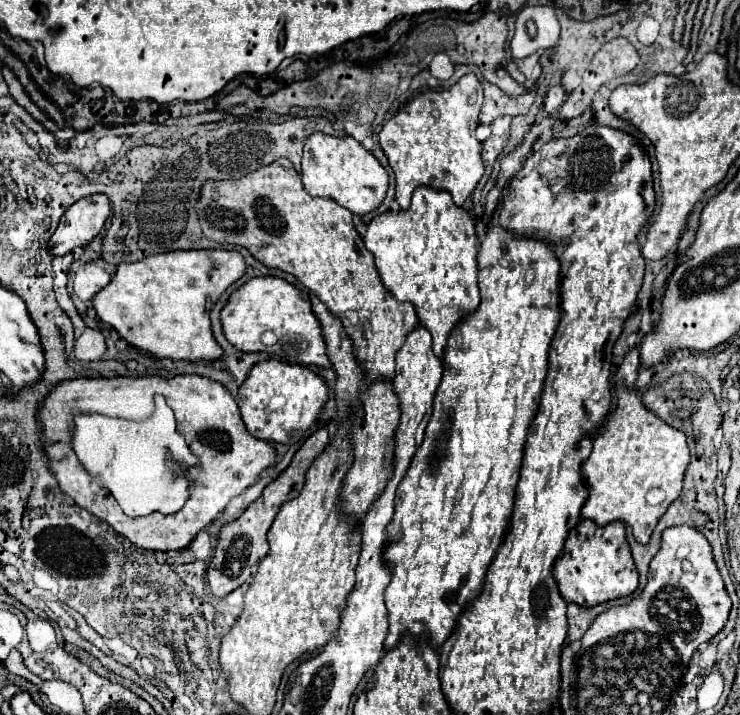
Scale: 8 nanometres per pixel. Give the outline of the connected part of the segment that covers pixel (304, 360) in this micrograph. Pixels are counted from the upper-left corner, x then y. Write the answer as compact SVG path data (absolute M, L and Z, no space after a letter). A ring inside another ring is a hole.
M262 276L252 278L246 284L242 284L224 306L222 314L222 328L232 346L236 346L242 352L268 352L270 356L276 356L290 364L304 364L304 366L316 366L316 368L330 368L322 330L316 322L316 316L312 314L310 300L292 284L288 284L282 278L274 276ZM262 332L272 332L276 336L276 342L272 346L262 344Z

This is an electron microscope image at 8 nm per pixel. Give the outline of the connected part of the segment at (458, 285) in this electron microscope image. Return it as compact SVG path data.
M418 186L408 210L388 210L372 218L364 234L364 244L374 254L384 286L400 302L414 304L420 324L432 334L434 354L442 358L448 332L464 314L476 310L480 304L476 280L478 238L470 212L456 206L444 190Z

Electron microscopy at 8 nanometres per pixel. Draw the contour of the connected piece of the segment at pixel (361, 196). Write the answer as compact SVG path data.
M312 134L304 144L302 184L310 196L334 198L352 214L366 214L378 208L388 190L388 172L382 164L352 136Z

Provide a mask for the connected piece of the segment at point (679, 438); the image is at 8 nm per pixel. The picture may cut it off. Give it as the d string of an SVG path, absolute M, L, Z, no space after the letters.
M632 348L612 378L616 404L594 434L592 454L582 462L582 476L588 488L582 518L588 518L598 526L620 520L632 528L632 534L640 544L646 544L658 518L682 490L684 470L690 464L690 450L686 436L680 430L668 426L642 406L634 390L638 368L638 348Z

